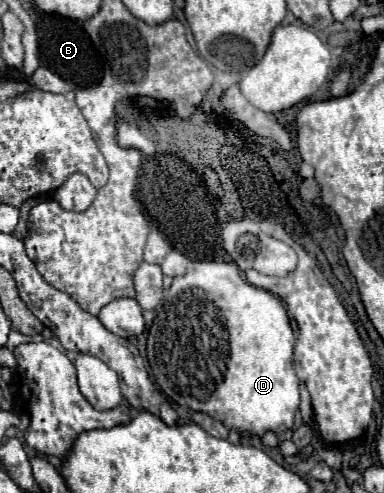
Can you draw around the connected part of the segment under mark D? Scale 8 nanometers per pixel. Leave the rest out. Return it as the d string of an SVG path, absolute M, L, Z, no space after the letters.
M226 258L190 260L188 272L184 276L174 278L170 290L166 292L162 308L156 314L156 320L154 320L150 334L148 334L148 360L150 360L150 368L154 372L154 378L160 386L160 390L168 398L172 398L176 404L188 406L194 412L204 412L204 414L220 420L228 430L238 430L240 434L246 434L246 436L262 436L270 430L274 434L280 434L280 432L286 432L294 426L294 416L300 406L300 384L298 384L298 378L296 378L294 366L292 366L292 348L294 348L294 332L292 332L290 318L288 318L288 312L286 312L286 306L282 304L282 300L268 290L262 290L262 288L256 288L256 286L244 282L238 266Z

